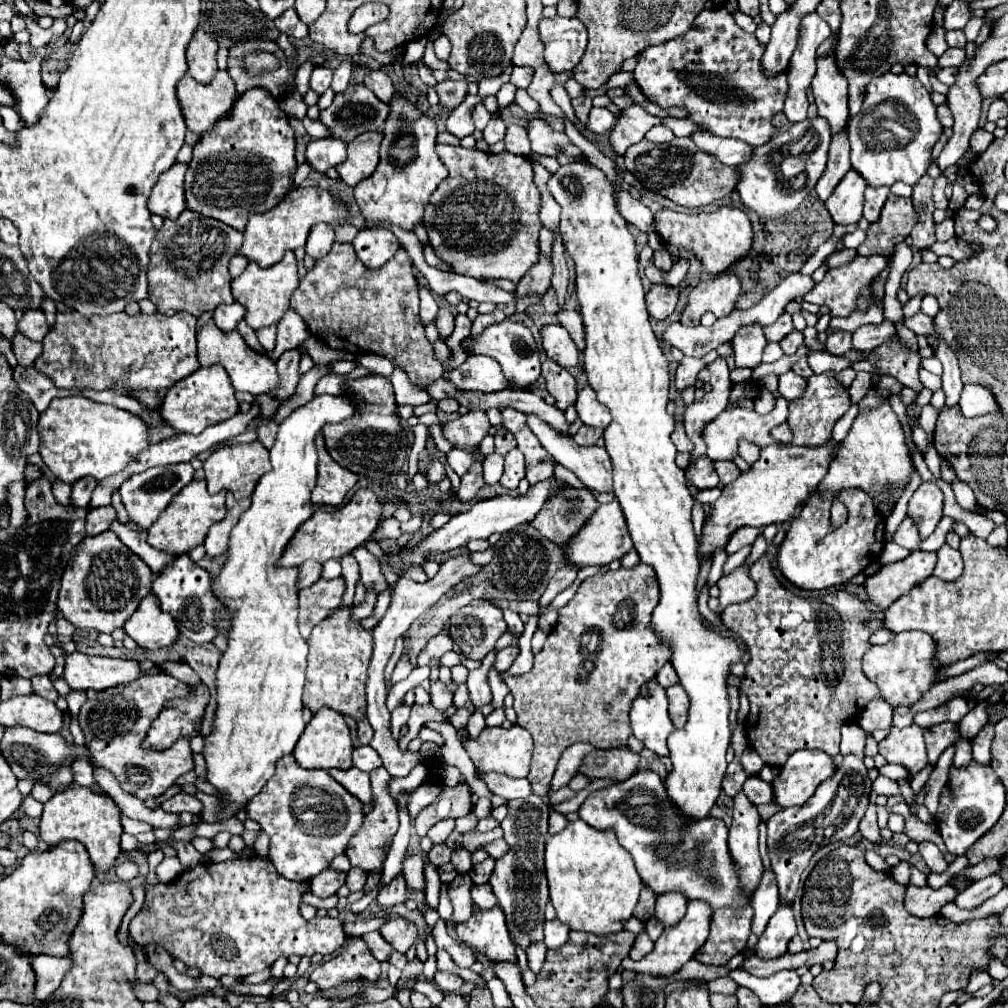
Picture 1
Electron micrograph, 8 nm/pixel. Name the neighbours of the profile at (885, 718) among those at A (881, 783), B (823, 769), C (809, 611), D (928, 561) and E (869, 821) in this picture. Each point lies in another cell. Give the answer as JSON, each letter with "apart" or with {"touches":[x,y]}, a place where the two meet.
{"A":"apart","B":"apart","C":{"touches":[866,705]},"D":"apart","E":"apart"}

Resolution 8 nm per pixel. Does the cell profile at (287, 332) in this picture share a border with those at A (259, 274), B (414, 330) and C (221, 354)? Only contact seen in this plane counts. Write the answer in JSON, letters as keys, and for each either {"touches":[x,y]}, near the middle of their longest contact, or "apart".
{"A":{"touches":[283,316]},"B":{"touches":[301,319]},"C":{"touches":[270,358]}}

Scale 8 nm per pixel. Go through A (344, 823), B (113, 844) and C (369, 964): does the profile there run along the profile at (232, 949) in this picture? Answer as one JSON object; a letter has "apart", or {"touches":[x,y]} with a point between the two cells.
{"A":{"touches":[284,875]},"B":"apart","C":{"touches":[337,951]}}

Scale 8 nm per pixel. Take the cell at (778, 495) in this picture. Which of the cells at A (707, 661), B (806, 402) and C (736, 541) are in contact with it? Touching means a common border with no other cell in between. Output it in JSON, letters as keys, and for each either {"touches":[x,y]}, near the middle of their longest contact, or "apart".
{"A":{"touches":[697,553]},"B":{"touches":[810,446]},"C":{"touches":[738,529]}}

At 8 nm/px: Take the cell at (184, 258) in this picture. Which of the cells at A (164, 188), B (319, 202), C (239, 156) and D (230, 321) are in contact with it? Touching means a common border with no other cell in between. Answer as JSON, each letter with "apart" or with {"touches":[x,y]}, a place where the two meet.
{"A":{"touches":[176,217]},"B":{"touches":[241,243]},"C":{"touches":[214,219]},"D":{"touches":[223,303]}}

